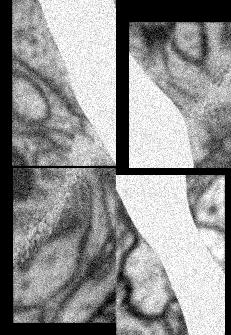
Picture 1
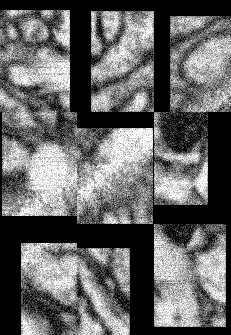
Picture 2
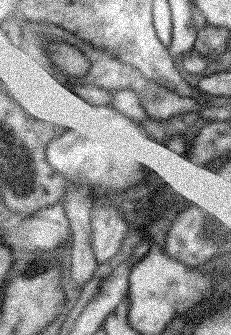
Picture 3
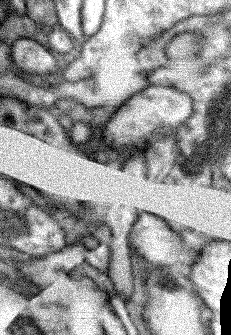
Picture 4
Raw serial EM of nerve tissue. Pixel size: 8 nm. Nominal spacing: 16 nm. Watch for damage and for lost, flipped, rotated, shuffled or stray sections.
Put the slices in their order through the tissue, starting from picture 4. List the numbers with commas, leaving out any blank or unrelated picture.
4, 3, 1, 2

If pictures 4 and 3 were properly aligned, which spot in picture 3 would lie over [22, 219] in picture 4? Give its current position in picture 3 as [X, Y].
[205, 222]

